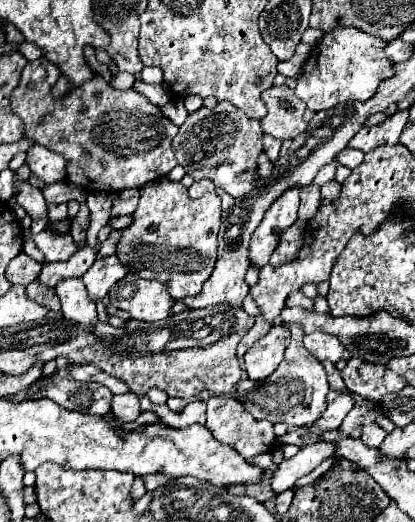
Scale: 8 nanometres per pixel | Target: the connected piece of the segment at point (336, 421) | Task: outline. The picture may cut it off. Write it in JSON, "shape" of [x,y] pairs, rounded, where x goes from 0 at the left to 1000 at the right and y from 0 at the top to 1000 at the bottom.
{"shape":[[[795,745],[795,772],[786,784],[786,795],[776,795],[776,803],[766,807],[766,814],[747,818],[747,830],[737,833],[737,849],[757,849],[771,841],[781,822],[814,822],[829,807],[829,799],[843,791],[843,784],[853,780],[853,764],[843,757],[843,749],[805,749]]]}

